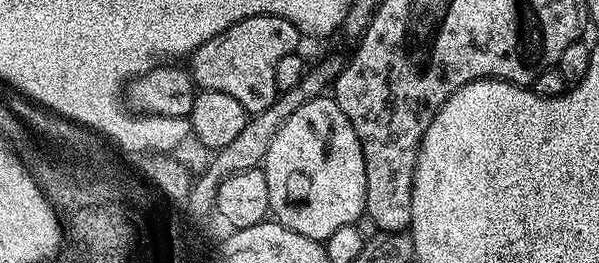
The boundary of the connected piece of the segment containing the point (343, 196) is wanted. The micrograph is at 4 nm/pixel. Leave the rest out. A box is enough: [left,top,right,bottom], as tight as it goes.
[262,96,366,243]

